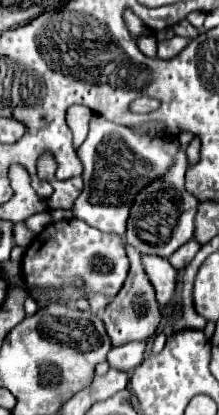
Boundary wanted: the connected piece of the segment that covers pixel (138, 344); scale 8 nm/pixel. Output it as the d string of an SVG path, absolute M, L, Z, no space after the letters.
M132 341L132 343L120 345L120 347L112 347L112 351L108 353L108 365L112 369L128 373L142 363L144 347L146 347L146 343L142 343L142 341Z

